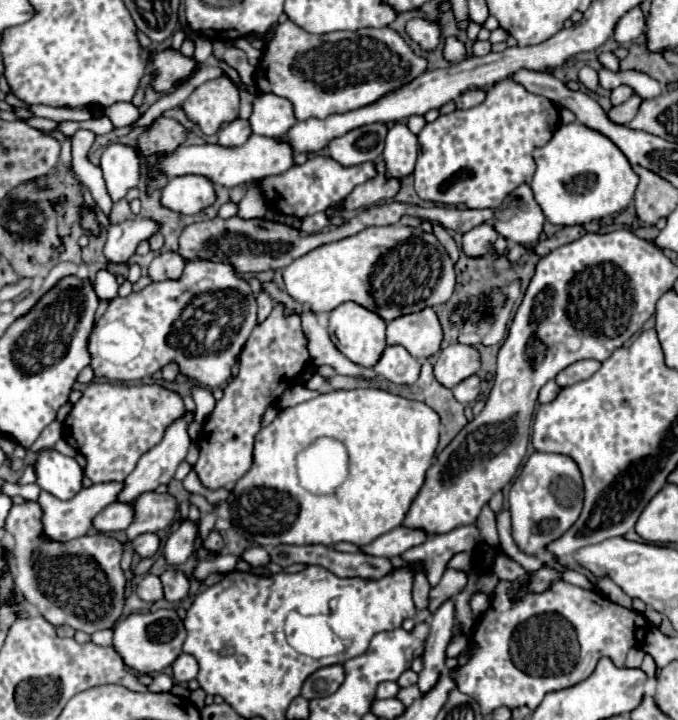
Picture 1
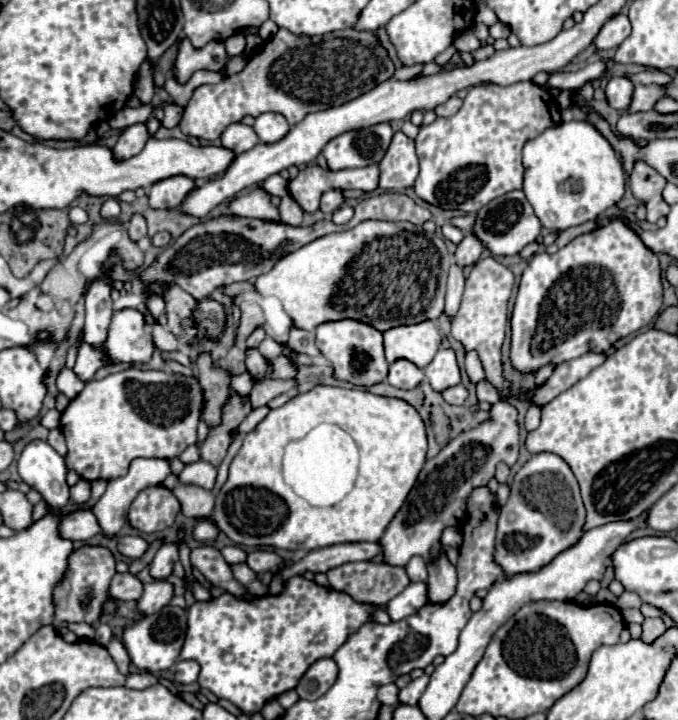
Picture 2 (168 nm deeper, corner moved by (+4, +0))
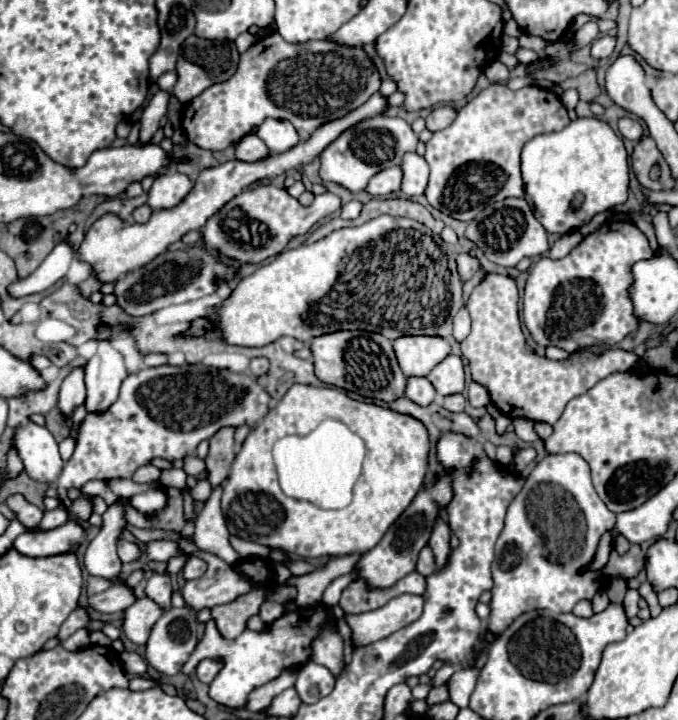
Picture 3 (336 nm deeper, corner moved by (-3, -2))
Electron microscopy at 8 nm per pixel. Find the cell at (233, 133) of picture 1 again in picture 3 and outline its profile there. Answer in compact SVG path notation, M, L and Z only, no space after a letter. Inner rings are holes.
M247 134L243 136L237 144L235 144L235 158L243 160L243 162L255 162L261 160L269 154L269 148L265 146L265 142L255 134Z

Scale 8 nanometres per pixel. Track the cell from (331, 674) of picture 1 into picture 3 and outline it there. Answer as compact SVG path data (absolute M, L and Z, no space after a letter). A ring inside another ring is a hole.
M309 662L299 670L297 682L295 682L295 690L299 692L301 700L307 704L313 704L317 700L321 700L323 696L331 694L335 686L335 676L329 668L317 664L317 662Z

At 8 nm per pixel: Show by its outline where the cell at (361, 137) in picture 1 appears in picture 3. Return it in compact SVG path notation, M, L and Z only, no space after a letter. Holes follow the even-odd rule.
M377 116L365 122L359 122L357 126L345 130L335 142L331 142L321 152L321 178L337 182L351 192L359 192L367 186L367 182L381 170L399 166L405 152L413 152L419 138L411 130L411 126L401 118L389 118L389 116Z

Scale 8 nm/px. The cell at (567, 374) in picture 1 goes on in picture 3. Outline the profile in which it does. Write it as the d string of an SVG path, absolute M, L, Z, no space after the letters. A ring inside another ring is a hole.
M491 272L485 274L481 284L475 286L467 300L467 310L471 314L471 332L461 342L461 354L469 360L473 380L489 390L493 404L505 416L555 424L563 414L565 404L571 398L585 394L601 378L627 368L647 368L643 358L627 350L605 350L601 354L579 350L567 360L559 362L537 356L525 344L519 324L517 300L519 290L511 276Z

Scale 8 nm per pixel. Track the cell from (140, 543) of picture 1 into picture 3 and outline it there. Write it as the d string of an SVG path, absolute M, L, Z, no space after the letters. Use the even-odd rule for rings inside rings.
M119 540L117 552L119 552L121 562L133 562L133 560L137 560L141 556L139 546L135 542L125 542L125 540Z

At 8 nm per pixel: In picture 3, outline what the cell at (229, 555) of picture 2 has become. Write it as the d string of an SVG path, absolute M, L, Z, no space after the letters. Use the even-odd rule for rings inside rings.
M155 540L155 542L149 542L149 550L147 550L147 556L151 560L169 560L169 558L175 558L175 556L191 556L187 552L181 550L181 546L177 542L171 542L171 540Z

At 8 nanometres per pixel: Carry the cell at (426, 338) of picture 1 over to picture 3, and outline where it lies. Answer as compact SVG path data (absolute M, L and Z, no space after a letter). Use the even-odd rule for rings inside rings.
M405 336L393 340L397 362L405 376L427 376L437 366L451 346L445 338L437 336Z

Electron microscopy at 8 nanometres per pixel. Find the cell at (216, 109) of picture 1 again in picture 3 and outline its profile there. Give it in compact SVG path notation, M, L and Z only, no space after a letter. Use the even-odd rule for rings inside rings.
M277 32L265 36L261 42L251 46L239 62L237 74L229 78L229 82L219 82L217 86L209 86L209 90L203 90L197 98L183 110L183 130L187 136L189 130L189 142L195 146L201 146L205 150L225 150L227 146L233 146L241 136L249 134L255 126L259 126L265 118L281 118L289 120L297 134L307 140L323 122L335 120L345 116L349 110L359 108L363 102L369 100L371 94L375 94L381 86L381 76L373 60L367 56L367 52L361 46L341 46L333 40L309 40L309 42L285 42Z

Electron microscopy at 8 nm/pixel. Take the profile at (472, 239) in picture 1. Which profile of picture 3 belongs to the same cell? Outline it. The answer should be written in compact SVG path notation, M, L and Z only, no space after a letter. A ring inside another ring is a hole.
M459 254L457 256L457 268L459 268L459 276L461 280L469 280L477 270L479 270L479 260L471 254Z

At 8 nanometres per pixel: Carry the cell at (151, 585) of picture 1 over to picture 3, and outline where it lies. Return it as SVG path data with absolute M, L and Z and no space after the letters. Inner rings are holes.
M113 584L109 590L89 598L89 604L105 614L127 610L133 602L135 602L135 594L127 584Z

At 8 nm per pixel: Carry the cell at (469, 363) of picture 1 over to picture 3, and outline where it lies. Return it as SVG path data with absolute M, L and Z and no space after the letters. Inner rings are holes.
M449 354L443 362L439 362L429 372L427 378L435 386L437 394L441 394L441 396L463 392L463 388L465 388L465 370L463 370L461 358L455 356L455 354Z

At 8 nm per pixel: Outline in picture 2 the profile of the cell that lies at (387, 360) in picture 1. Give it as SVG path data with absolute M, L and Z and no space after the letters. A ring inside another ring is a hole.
M400 359L390 366L388 382L390 382L392 386L404 388L404 390L412 390L412 388L416 388L422 380L424 380L424 372L408 360Z

